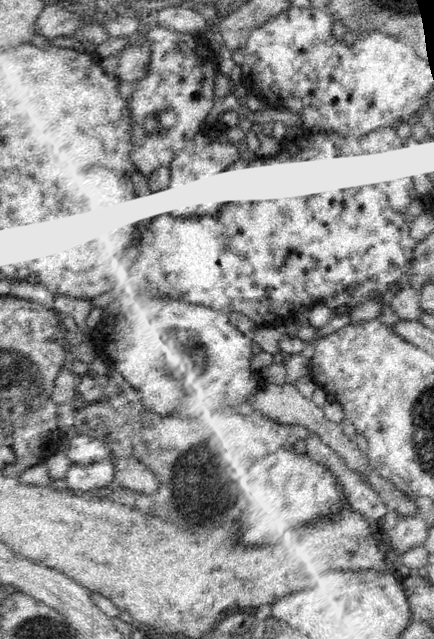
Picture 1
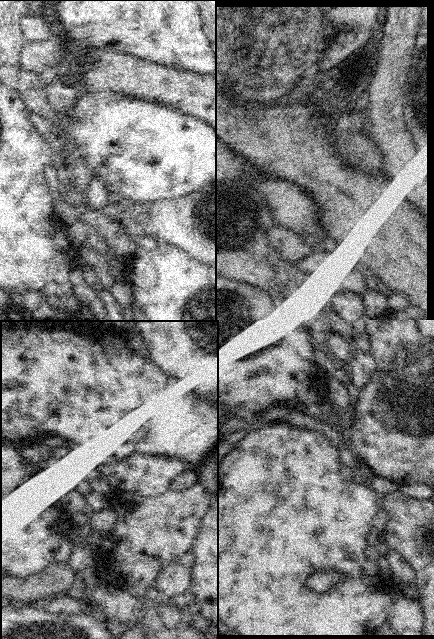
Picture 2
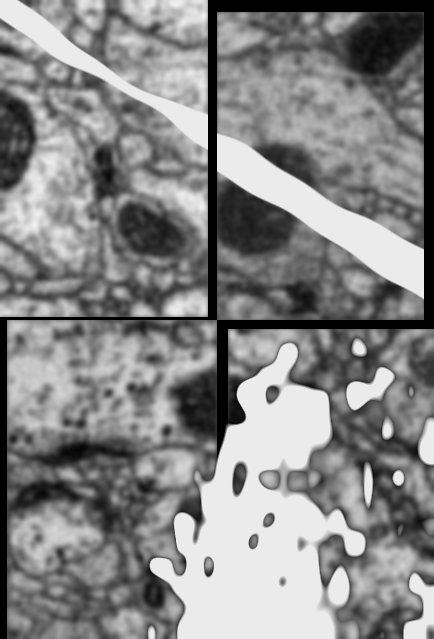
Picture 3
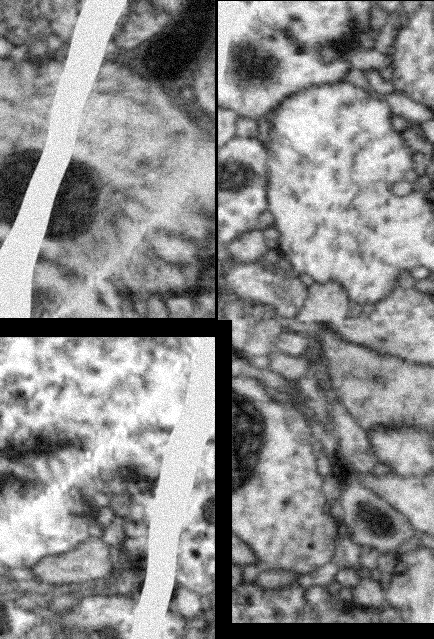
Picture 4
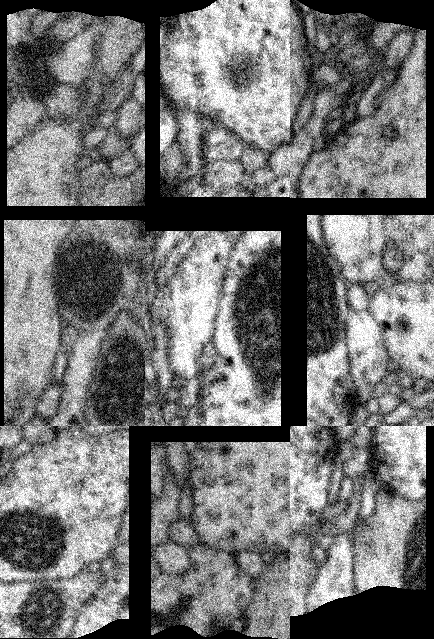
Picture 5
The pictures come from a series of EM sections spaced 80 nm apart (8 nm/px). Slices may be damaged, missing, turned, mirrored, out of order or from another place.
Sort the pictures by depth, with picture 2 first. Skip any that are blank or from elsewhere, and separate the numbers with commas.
2, 1, 4, 3, 5

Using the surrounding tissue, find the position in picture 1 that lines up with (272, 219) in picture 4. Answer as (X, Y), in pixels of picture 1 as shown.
(112, 90)

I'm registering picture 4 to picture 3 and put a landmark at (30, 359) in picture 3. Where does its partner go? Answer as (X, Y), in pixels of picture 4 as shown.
(5, 347)

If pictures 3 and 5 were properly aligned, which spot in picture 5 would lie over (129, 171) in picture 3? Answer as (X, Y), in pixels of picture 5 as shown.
(68, 417)

